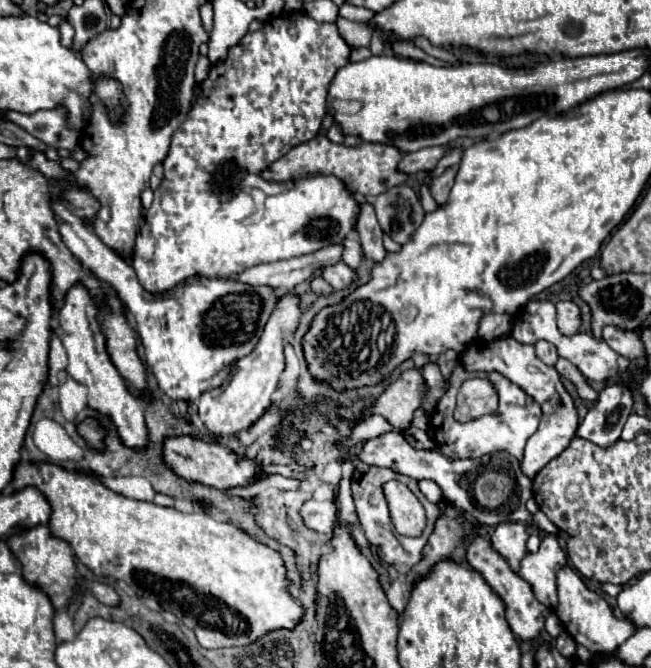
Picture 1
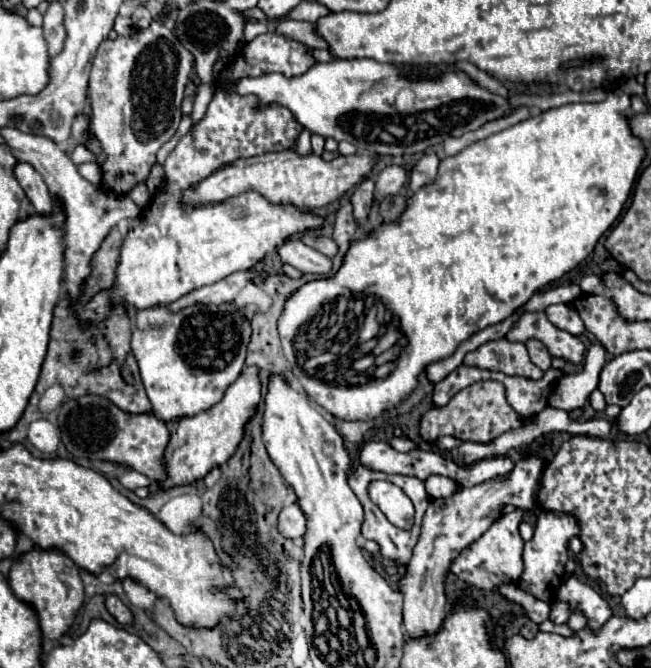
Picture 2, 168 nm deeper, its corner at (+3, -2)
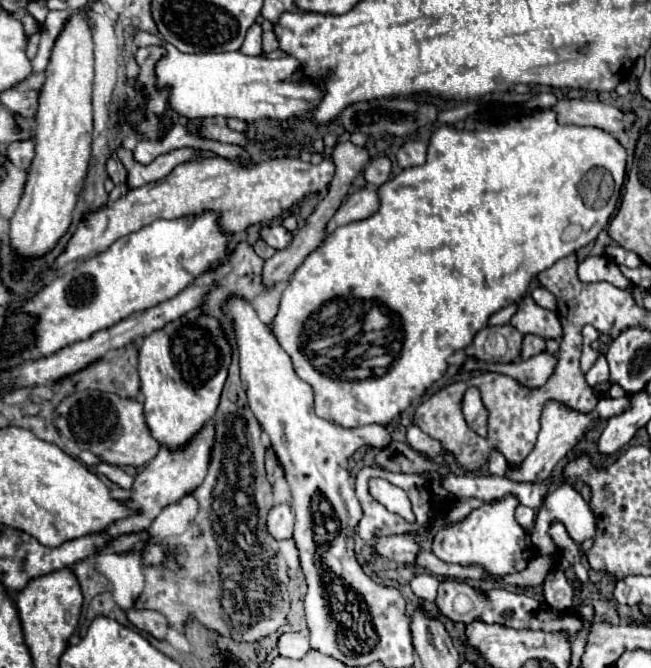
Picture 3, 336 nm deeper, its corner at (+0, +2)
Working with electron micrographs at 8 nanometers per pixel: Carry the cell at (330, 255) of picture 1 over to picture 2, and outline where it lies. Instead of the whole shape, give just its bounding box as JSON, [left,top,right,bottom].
[167,271,257,313]

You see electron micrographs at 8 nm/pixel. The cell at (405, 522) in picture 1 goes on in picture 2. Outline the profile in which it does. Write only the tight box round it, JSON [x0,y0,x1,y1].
[369,481,413,529]

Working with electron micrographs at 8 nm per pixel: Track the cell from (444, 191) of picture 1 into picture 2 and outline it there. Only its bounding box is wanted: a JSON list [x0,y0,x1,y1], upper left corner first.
[409,153,439,191]

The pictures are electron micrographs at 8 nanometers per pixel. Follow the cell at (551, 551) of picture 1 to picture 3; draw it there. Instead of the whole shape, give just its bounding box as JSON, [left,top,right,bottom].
[530,485,596,541]

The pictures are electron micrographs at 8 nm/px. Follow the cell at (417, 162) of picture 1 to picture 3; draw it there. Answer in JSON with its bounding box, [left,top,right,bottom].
[328,187,380,233]

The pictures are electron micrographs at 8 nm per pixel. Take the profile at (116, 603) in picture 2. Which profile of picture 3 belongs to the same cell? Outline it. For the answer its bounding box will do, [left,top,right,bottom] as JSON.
[126,609,168,639]

